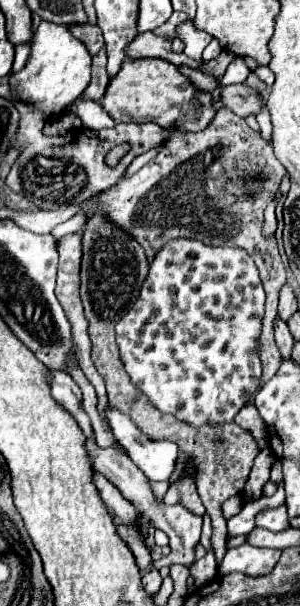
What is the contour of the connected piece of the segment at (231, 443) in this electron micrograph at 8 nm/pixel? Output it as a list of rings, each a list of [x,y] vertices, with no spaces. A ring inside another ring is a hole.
[[[92,218],[88,222],[84,238],[82,238],[82,284],[80,284],[80,296],[84,302],[84,314],[90,322],[90,338],[92,338],[92,360],[96,370],[102,374],[108,390],[108,400],[112,406],[116,406],[120,412],[128,414],[134,424],[148,434],[152,440],[170,440],[178,444],[180,450],[188,454],[188,458],[194,460],[196,466],[196,484],[198,484],[198,496],[202,498],[208,516],[212,518],[212,552],[216,556],[216,566],[220,566],[224,554],[226,554],[226,518],[222,514],[222,502],[230,496],[236,496],[244,490],[244,484],[248,480],[252,462],[258,454],[258,446],[254,438],[242,430],[236,424],[222,424],[222,426],[200,426],[194,428],[182,420],[176,420],[170,414],[162,414],[146,394],[142,394],[128,378],[124,364],[118,354],[118,344],[114,338],[114,326],[116,322],[134,306],[140,288],[148,276],[148,260],[144,250],[132,242],[132,238],[124,238],[120,230],[112,230],[112,226],[104,226],[100,218]]]

